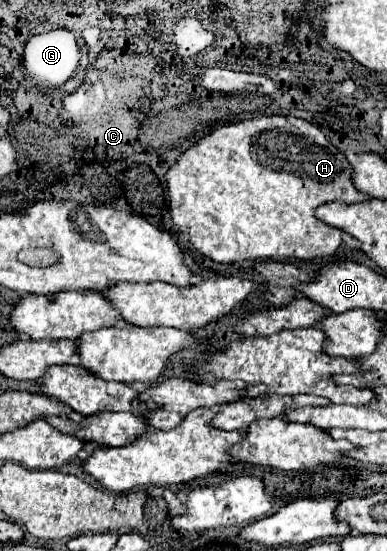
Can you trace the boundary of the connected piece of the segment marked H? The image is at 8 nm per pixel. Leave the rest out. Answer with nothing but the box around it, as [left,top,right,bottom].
[165,115,371,263]

